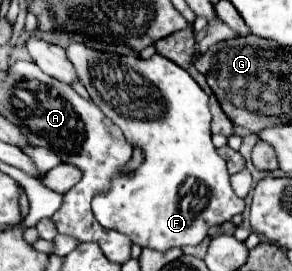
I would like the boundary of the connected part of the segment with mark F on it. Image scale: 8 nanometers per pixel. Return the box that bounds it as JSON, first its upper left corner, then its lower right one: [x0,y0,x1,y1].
[66,44,244,252]

